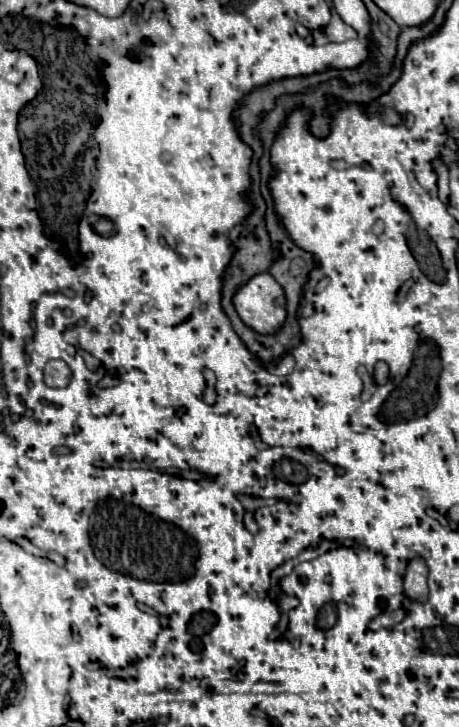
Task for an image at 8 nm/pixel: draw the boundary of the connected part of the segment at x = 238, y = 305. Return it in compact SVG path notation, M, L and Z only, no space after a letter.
M269 273L255 275L237 291L233 303L243 323L261 335L277 333L287 317L283 287Z

